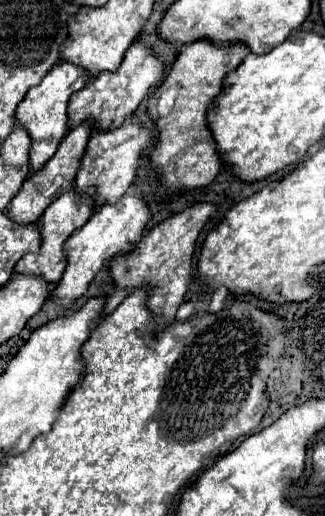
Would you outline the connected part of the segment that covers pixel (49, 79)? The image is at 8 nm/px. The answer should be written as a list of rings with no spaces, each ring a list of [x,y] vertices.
[[[59,60],[41,80],[41,84],[29,88],[27,96],[23,98],[23,102],[17,106],[17,120],[27,128],[29,136],[31,136],[31,170],[35,172],[37,168],[41,168],[43,160],[51,158],[59,146],[59,142],[63,140],[63,136],[69,130],[69,116],[67,116],[67,104],[69,98],[81,90],[87,82],[91,80],[89,72],[73,62],[67,60]]]

